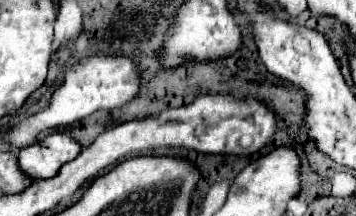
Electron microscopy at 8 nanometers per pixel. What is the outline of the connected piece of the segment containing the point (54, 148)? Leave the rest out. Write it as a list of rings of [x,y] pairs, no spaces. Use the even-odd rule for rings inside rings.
[[[56,132],[46,136],[42,142],[22,148],[18,152],[18,164],[30,178],[52,178],[58,174],[60,166],[74,160],[82,146],[70,136]]]

